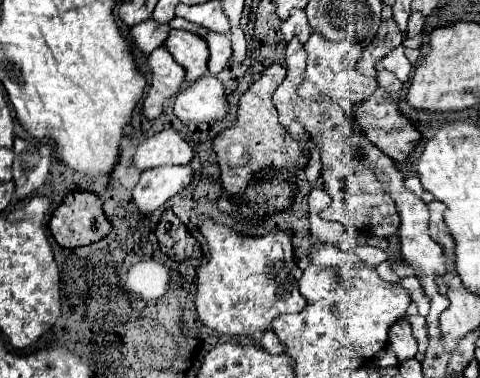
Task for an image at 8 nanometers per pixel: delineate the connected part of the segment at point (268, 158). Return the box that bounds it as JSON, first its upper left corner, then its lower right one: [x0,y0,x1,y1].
[213,63,305,219]

